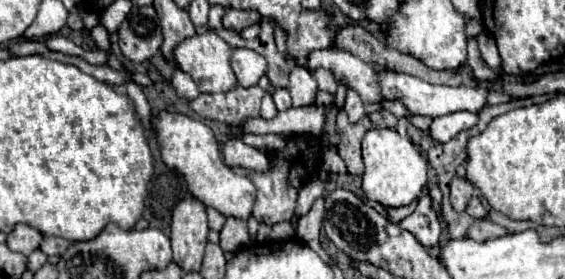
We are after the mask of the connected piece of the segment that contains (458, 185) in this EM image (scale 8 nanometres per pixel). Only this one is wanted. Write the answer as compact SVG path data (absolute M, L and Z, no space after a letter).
M454 178L452 180L452 188L450 188L450 202L452 202L452 208L456 212L464 212L466 210L466 204L472 196L472 184L468 180L462 180L462 178Z

